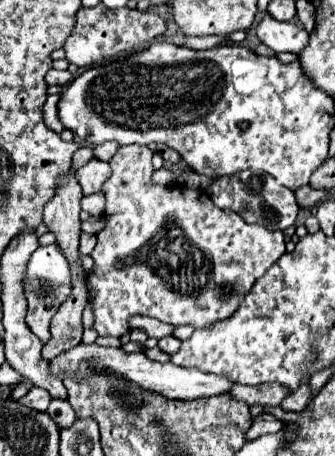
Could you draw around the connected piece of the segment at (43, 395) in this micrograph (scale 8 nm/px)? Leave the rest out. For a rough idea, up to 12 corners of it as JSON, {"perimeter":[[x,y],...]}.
{"perimeter":[[33,387],[19,403],[35,411],[47,411],[51,395]]}

